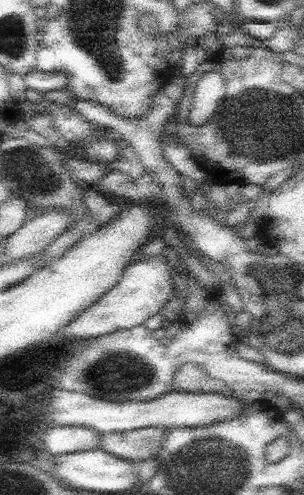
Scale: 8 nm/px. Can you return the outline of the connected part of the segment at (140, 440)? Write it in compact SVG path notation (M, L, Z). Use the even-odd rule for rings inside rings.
M143 428L139 432L109 432L97 436L97 450L117 456L127 464L141 464L159 452L163 442L161 428Z

